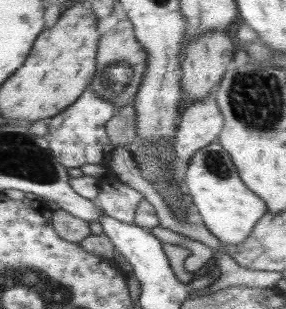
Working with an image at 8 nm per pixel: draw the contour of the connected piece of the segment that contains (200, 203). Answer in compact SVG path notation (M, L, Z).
M217 140L191 156L183 184L205 227L223 243L237 245L243 242L259 218L267 213L267 204L243 183L229 153Z

